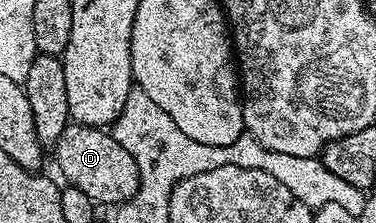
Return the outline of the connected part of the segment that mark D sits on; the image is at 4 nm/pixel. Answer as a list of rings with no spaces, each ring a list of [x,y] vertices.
[[[67,125],[64,135],[60,135],[52,153],[58,160],[58,169],[66,176],[66,185],[75,185],[88,195],[99,206],[112,205],[118,207],[123,202],[133,199],[141,185],[141,171],[136,165],[136,159],[116,143],[113,132],[92,125]]]

